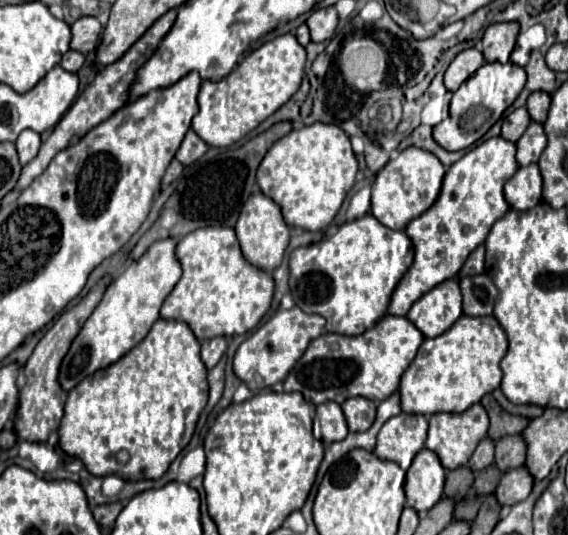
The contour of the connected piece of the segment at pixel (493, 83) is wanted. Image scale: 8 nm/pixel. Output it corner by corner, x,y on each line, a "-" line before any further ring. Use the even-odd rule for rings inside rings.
488,62
482,68
478,68
456,92
454,102
464,102
464,110
450,110
448,122
440,122
434,126
434,140
446,148
446,150
464,150
472,146
476,140
480,140
488,128
502,116
502,112
516,100
516,96
522,92
526,84
526,72
518,64
506,62
-
464,98
464,100
460,100
-
464,114
464,116
462,116
-
464,120
464,124
462,124

